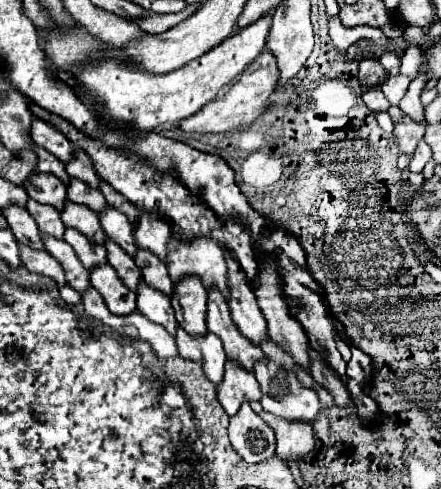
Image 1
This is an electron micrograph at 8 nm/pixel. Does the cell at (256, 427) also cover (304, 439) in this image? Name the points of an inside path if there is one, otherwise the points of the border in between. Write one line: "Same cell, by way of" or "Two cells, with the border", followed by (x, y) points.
Two cells, with the border (250, 403), (252, 410), (274, 431), (277, 442), (274, 457)

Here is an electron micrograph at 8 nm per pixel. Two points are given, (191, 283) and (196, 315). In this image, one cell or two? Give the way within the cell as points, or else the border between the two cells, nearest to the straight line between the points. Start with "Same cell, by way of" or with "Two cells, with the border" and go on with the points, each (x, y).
Same cell, by way of (199, 299)

